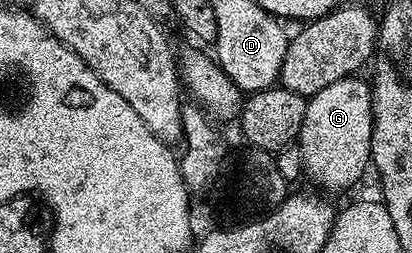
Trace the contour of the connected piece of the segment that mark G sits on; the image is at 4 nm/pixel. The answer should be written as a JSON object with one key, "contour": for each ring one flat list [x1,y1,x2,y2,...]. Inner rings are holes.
{"contour":[[348,78,333,82,333,86,325,86,325,90,317,90,308,99,305,106,305,122,301,122,297,147,303,159,303,172,315,184,328,188,331,192,339,192,342,188,351,188,367,172,371,161,371,86,366,79]]}

